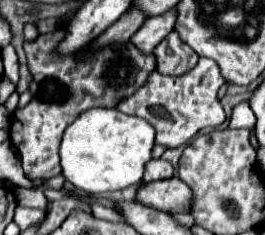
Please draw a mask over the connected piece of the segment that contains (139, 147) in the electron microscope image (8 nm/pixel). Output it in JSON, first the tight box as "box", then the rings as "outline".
{"box":[60,107,154,193],"outline":[[[94,107],[78,115],[64,131],[60,145],[60,167],[66,181],[84,193],[120,191],[138,185],[144,175],[144,165],[150,161],[154,147],[154,129],[136,115],[126,115],[112,107]]]}

